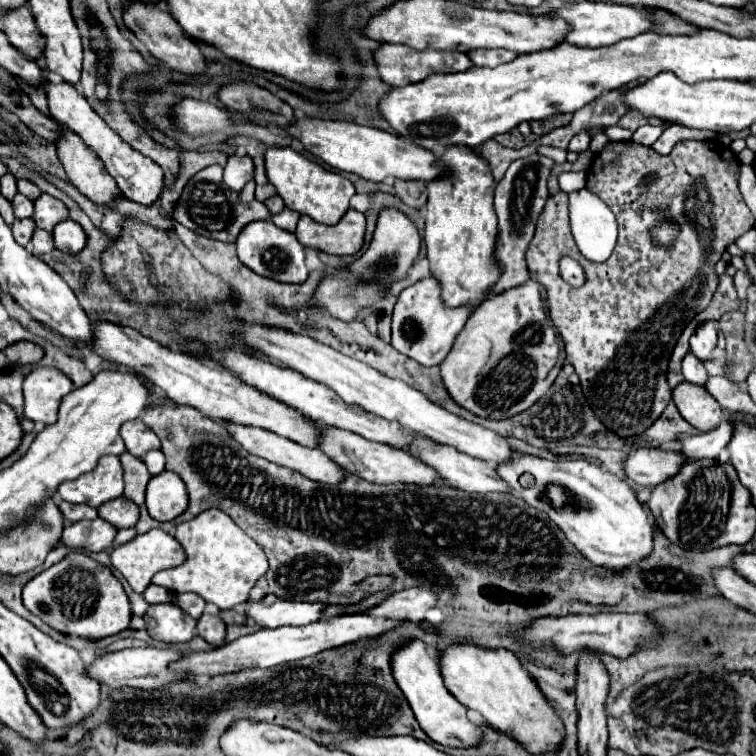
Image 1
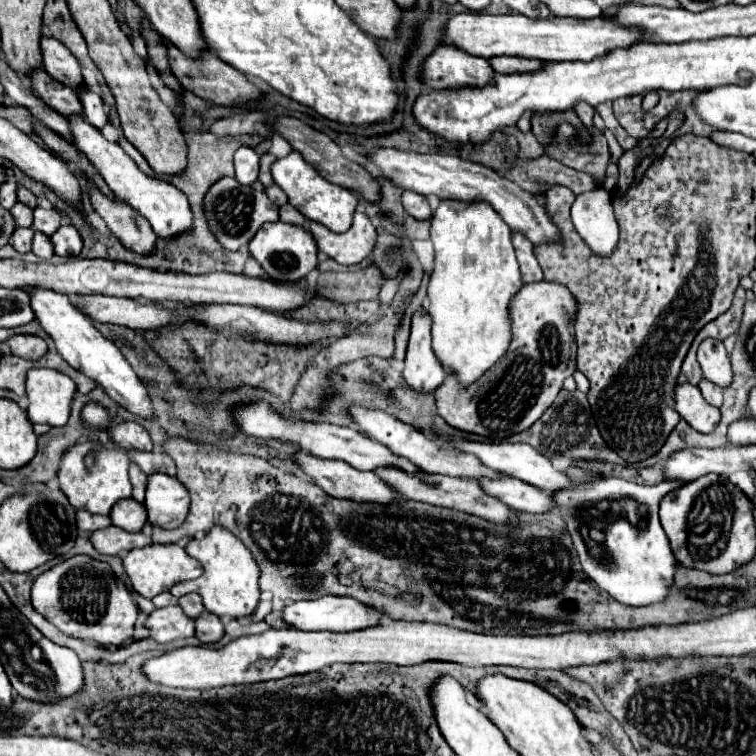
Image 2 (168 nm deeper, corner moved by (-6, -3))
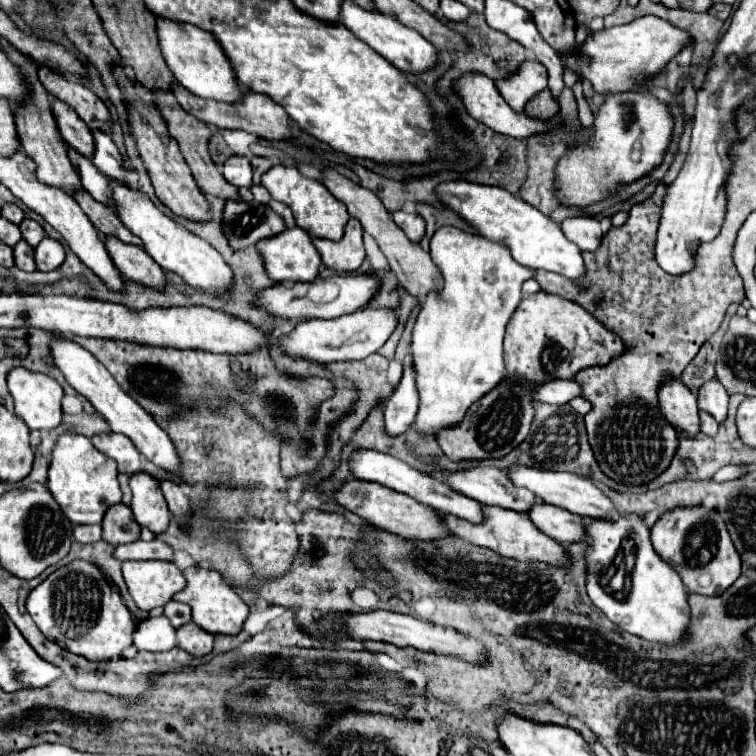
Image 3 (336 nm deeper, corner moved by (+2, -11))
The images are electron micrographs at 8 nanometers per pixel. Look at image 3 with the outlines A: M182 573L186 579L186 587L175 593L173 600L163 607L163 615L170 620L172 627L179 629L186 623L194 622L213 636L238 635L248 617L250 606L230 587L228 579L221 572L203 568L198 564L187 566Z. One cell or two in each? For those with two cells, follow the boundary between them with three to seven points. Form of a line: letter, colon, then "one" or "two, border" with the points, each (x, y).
A: two, border (173, 600), (178, 600), (189, 607), (191, 621)

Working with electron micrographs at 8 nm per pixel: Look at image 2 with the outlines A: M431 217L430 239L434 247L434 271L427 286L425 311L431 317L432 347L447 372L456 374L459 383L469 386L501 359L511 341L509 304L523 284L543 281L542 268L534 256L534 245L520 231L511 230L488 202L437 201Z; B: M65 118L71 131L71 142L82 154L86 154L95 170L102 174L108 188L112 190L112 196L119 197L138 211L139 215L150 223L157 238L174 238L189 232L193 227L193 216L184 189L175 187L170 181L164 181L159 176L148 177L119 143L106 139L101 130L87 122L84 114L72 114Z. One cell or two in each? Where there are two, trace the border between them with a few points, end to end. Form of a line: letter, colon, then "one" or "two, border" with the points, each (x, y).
A: two, border (511, 230), (511, 243), (518, 263), (522, 284)
B: one

